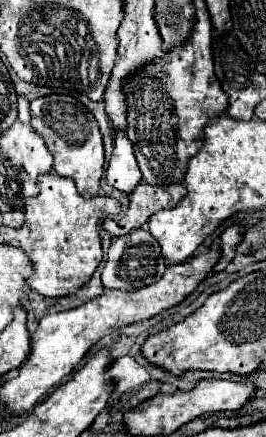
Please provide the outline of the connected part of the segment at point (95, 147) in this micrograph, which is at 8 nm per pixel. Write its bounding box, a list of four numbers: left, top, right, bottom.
[30,94,104,198]

